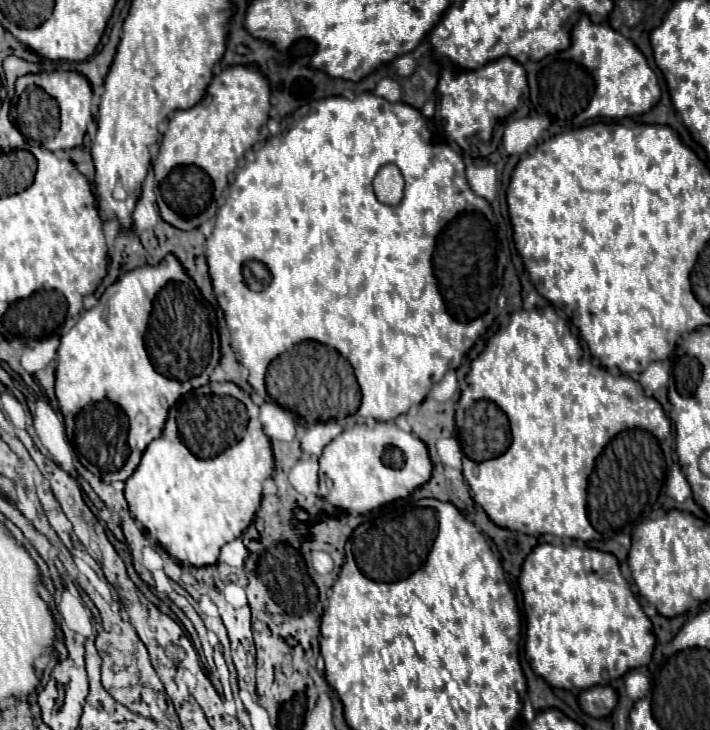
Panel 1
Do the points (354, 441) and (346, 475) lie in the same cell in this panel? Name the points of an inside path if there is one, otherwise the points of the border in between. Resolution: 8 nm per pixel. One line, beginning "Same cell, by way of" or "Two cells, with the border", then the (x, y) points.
Same cell, by way of (361, 446)

